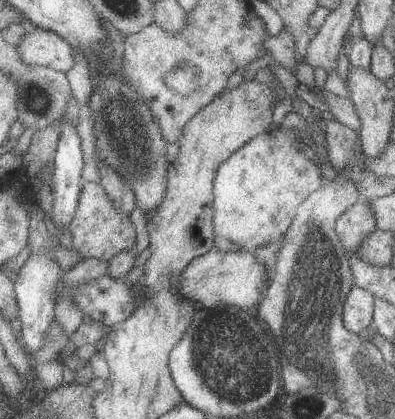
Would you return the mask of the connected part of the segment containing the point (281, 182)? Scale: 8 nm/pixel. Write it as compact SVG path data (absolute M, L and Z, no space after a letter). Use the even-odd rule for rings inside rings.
M271 126L267 131L257 133L241 149L237 149L217 168L213 182L213 227L214 236L220 236L233 242L237 247L252 252L274 240L281 240L296 215L297 207L323 181L319 167L302 153L293 139L276 135Z

